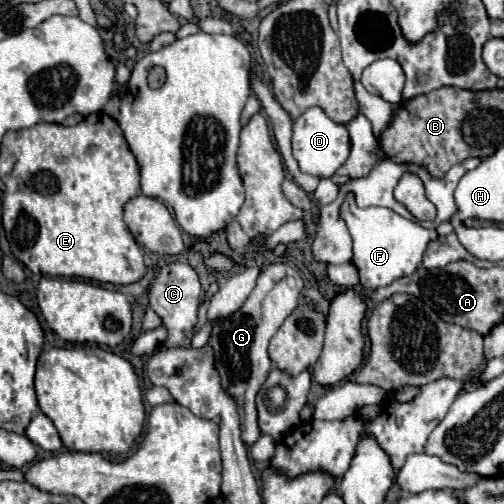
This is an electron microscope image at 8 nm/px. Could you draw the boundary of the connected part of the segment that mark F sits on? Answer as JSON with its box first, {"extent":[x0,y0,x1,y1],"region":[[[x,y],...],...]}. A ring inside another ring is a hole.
{"extent":[342,197,436,289],"region":[[[346,197],[342,203],[342,217],[350,229],[354,241],[352,263],[358,269],[360,283],[364,289],[378,289],[390,285],[394,279],[412,275],[422,261],[426,245],[436,237],[434,229],[424,229],[420,223],[408,221],[392,209],[386,207],[356,207],[356,201]]]}

